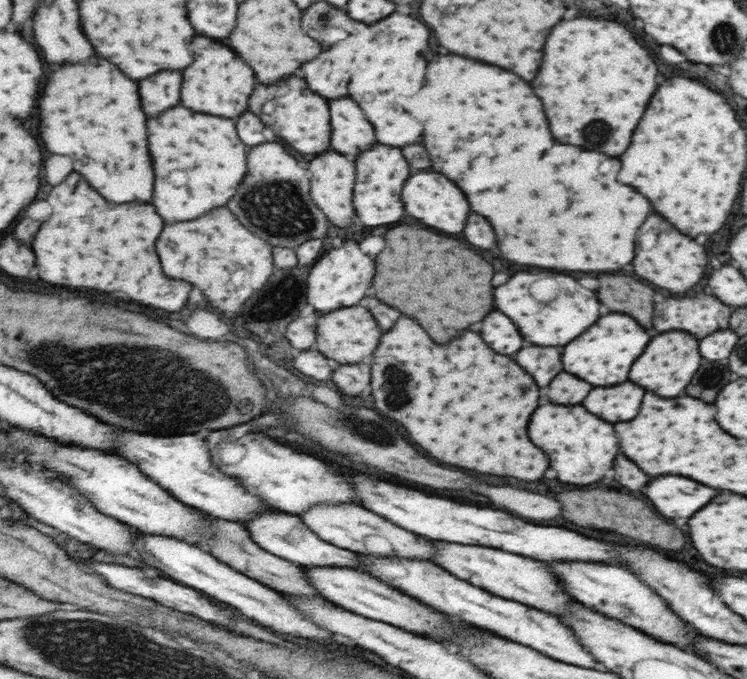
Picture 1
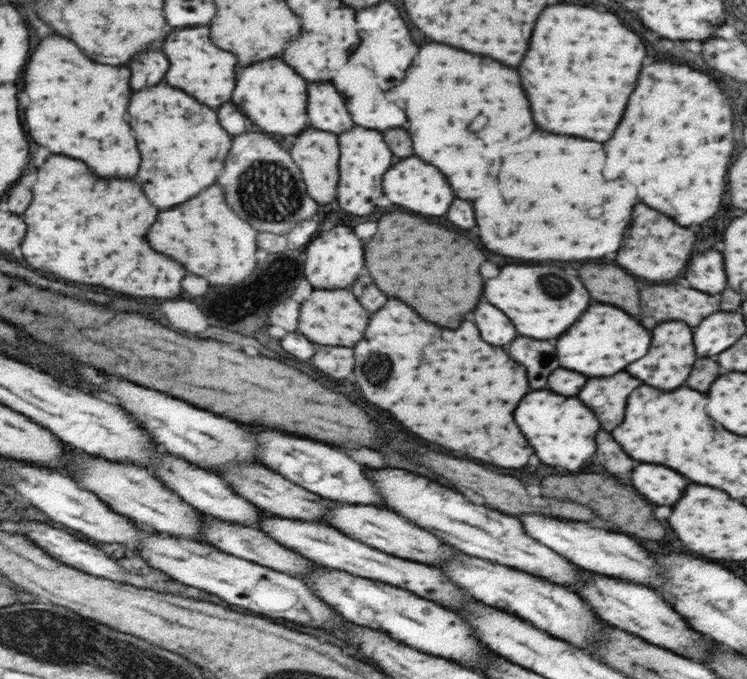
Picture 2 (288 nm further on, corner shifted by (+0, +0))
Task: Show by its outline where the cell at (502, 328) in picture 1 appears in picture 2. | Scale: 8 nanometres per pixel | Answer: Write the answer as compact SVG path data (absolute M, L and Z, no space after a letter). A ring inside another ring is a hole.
M479 304L473 312L473 322L479 324L479 332L483 332L483 340L487 340L487 344L503 346L517 336L511 322L491 304Z

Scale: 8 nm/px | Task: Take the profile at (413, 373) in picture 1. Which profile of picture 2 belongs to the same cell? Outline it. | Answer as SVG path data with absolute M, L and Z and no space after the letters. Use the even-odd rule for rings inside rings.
M391 298L387 308L371 316L371 328L355 344L353 358L357 364L353 366L353 376L365 400L389 412L403 428L419 438L501 468L523 468L533 454L533 448L527 446L519 428L513 424L513 410L527 394L525 368L513 362L501 348L485 344L471 322L463 322L463 328L457 330L439 328L423 322L403 302Z

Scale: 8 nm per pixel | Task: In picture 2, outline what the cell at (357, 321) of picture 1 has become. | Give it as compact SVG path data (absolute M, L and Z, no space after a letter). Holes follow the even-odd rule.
M313 290L309 300L305 300L299 308L299 324L297 332L301 332L307 340L321 346L347 346L353 348L355 342L361 340L363 330L367 326L367 310L359 306L355 296L347 290Z

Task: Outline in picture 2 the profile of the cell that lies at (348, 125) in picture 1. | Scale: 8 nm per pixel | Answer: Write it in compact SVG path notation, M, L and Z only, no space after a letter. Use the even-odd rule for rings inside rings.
M311 84L311 126L331 134L341 134L353 128L343 98L331 84Z

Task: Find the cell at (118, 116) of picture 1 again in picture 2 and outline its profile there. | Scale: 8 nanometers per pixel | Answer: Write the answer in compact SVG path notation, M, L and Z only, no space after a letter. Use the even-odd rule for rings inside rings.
M63 36L45 38L35 56L31 56L31 68L27 68L25 92L29 96L29 106L25 110L25 120L31 136L37 144L47 146L55 154L75 156L77 160L87 162L101 178L127 178L135 180L141 166L141 152L137 148L137 138L133 136L129 116L129 102L133 96L131 88L131 70L123 66L107 66L93 62L75 42Z

